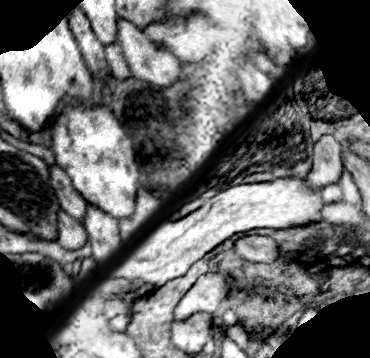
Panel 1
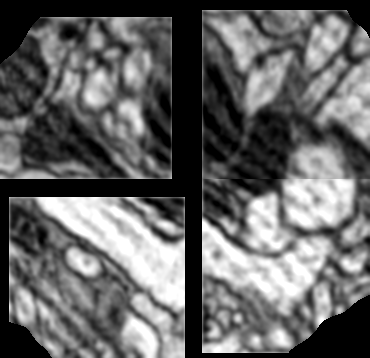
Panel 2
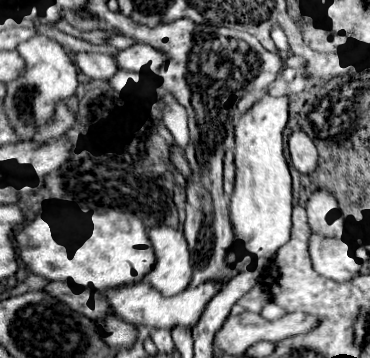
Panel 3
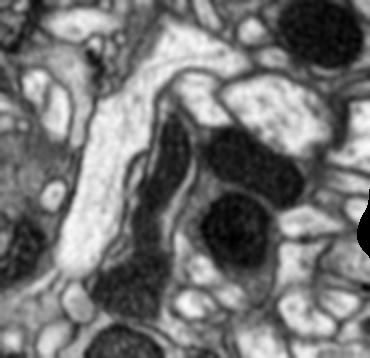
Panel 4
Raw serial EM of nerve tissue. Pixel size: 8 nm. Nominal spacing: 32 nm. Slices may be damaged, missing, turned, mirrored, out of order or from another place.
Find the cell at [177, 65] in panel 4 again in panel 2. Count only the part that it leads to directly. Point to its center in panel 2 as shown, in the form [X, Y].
[274, 288]

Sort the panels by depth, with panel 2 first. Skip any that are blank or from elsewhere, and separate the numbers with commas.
2, 4, 1, 3

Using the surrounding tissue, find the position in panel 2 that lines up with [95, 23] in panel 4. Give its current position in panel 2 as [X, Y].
[227, 345]

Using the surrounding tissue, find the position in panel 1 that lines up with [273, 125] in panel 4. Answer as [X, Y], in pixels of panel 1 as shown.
[113, 164]

